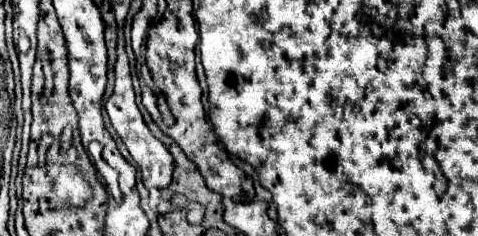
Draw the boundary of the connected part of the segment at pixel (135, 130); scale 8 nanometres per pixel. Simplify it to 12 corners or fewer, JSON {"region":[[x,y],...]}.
{"region":[[125,38],[117,44],[111,126],[145,188],[167,188],[173,156],[135,104]]}

